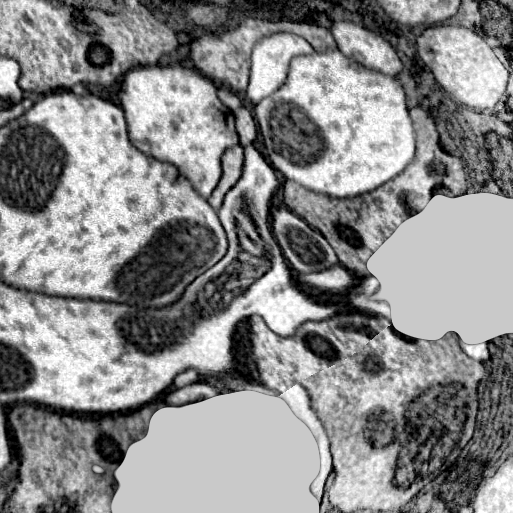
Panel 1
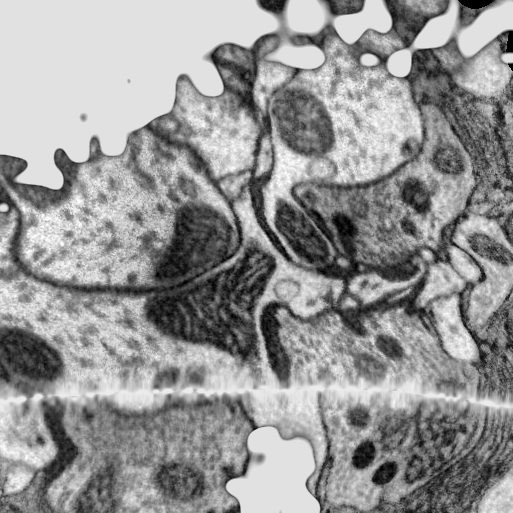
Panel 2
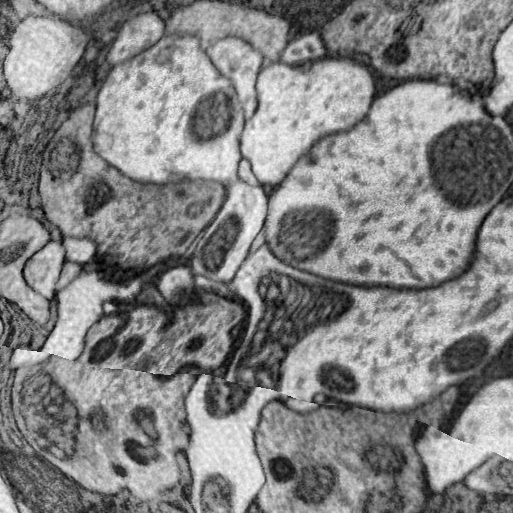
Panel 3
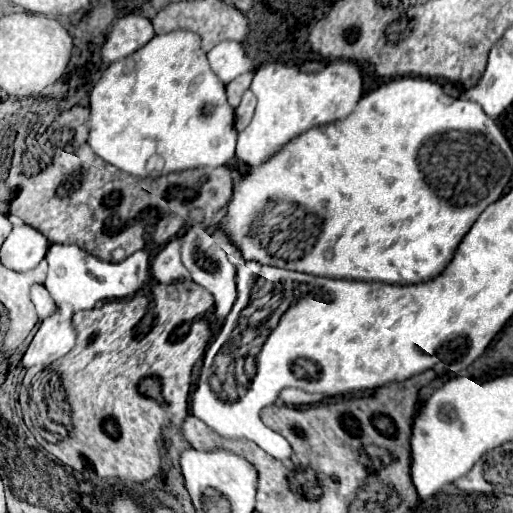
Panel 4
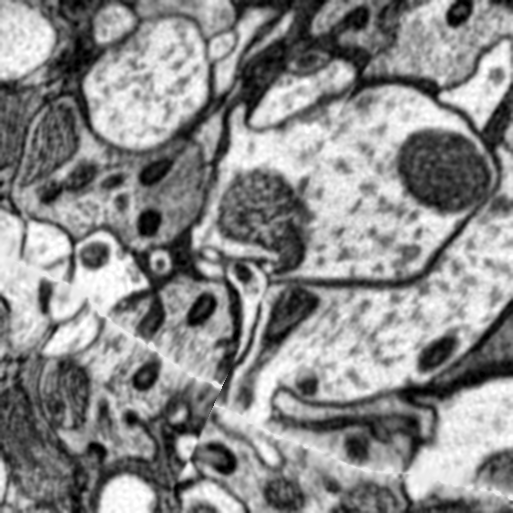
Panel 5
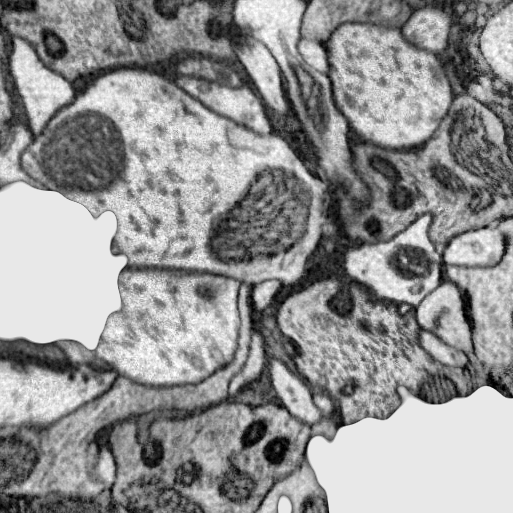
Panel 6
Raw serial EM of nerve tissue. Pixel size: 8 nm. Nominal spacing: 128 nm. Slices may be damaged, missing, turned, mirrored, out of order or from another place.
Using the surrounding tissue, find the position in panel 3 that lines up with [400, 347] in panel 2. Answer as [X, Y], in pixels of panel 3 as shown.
[117, 350]

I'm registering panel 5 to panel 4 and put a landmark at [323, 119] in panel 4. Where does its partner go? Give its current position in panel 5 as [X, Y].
[324, 107]

